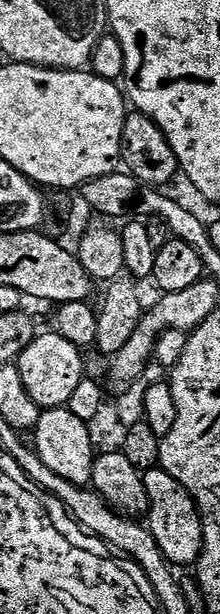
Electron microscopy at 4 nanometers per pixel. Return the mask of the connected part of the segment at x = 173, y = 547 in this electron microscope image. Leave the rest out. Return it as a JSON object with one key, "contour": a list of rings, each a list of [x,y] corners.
{"contour":[[[154,467],[143,473],[144,489],[147,491],[150,509],[147,513],[147,526],[158,545],[162,558],[175,567],[179,565],[194,566],[201,558],[204,527],[197,503],[187,493],[183,485],[175,477],[160,467]]]}

